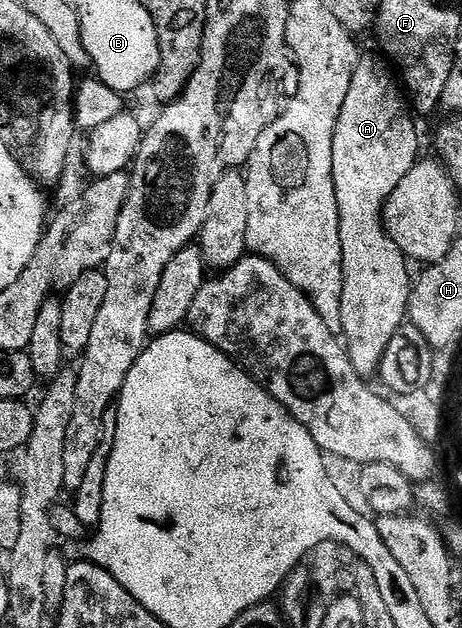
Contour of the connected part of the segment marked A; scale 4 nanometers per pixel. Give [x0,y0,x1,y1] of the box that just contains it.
[331,55,419,378]

